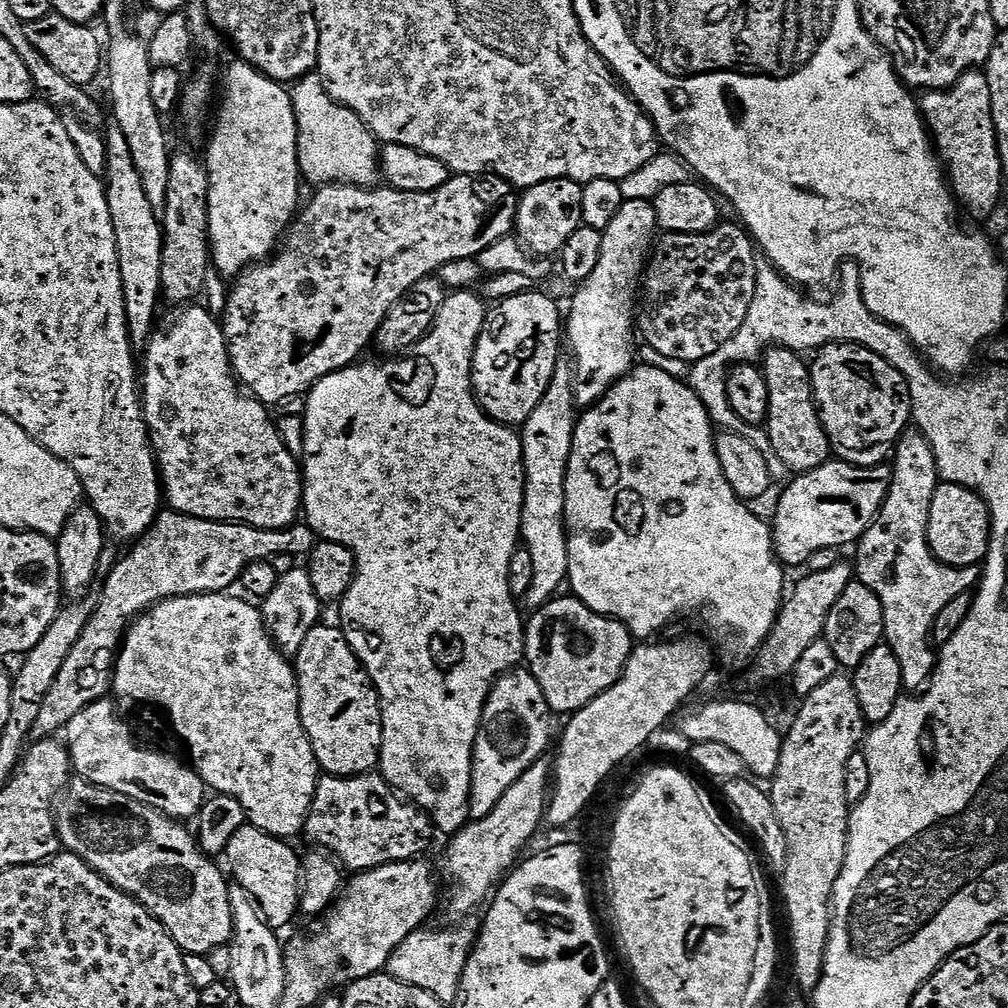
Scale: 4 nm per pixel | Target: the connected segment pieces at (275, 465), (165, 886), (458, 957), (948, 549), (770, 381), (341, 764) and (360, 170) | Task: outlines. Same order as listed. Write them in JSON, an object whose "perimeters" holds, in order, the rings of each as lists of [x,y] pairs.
{"perimeters":[[[[196,306],[181,307],[177,311],[180,313],[164,329],[161,327],[159,330],[153,331],[148,347],[143,349],[142,352],[142,407],[144,420],[148,423],[152,451],[156,454],[156,467],[160,469],[163,499],[171,511],[181,512],[194,518],[227,520],[229,524],[249,524],[255,528],[265,528],[266,530],[289,528],[290,525],[297,523],[298,517],[302,512],[302,501],[304,498],[302,468],[298,463],[298,457],[290,454],[290,450],[286,450],[286,442],[282,442],[280,429],[273,413],[269,411],[261,400],[257,400],[255,396],[245,391],[240,381],[237,380],[236,372],[232,368],[232,359],[228,353],[228,343],[224,337],[221,321],[213,313],[209,312],[207,307],[192,307]]],[[[73,778],[68,781],[67,788],[63,789],[62,795],[59,797],[58,803],[55,805],[56,813],[56,832],[60,835],[60,843],[67,851],[73,852],[78,858],[82,858],[89,864],[99,876],[109,880],[118,890],[122,890],[128,896],[133,896],[142,906],[146,906],[149,914],[160,923],[165,930],[174,938],[174,942],[179,946],[180,951],[187,954],[202,954],[207,956],[208,953],[215,948],[223,948],[232,939],[232,911],[230,910],[230,887],[229,877],[226,875],[225,869],[219,868],[217,861],[213,857],[208,856],[200,849],[196,842],[195,835],[191,831],[188,832],[183,823],[179,820],[171,820],[166,814],[162,814],[158,810],[154,810],[150,806],[146,806],[142,802],[138,802],[134,798],[126,798],[126,794],[118,794],[118,790],[110,790],[103,788],[97,784],[91,784],[88,780]]],[[[472,918],[465,920],[468,920],[465,924],[456,924],[453,928],[428,926],[410,934],[410,938],[402,942],[402,946],[394,950],[394,954],[390,954],[387,975],[410,986],[418,986],[418,990],[434,994],[434,998],[441,1000],[445,1006],[455,1005],[456,995],[460,993],[460,979],[466,970],[466,962],[476,946],[478,935],[477,921],[472,921]]],[[[937,483],[934,502],[930,502],[928,507],[928,545],[937,560],[941,560],[952,568],[979,565],[987,557],[990,549],[990,517],[983,498],[977,492],[971,492],[969,488],[963,488],[957,484]]],[[[769,348],[762,357],[762,371],[766,378],[766,390],[770,394],[766,431],[774,454],[782,458],[789,473],[799,474],[818,470],[833,455],[832,443],[820,421],[816,409],[816,395],[812,389],[812,374],[805,357],[789,348]]],[[[327,622],[316,625],[302,642],[302,650],[294,658],[296,685],[300,695],[300,717],[308,735],[310,746],[316,755],[316,763],[329,776],[363,776],[371,773],[380,762],[382,746],[382,718],[380,717],[380,695],[372,685],[360,659],[354,654],[350,642],[346,642],[344,629],[331,628]]],[[[319,75],[302,77],[291,85],[290,91],[296,119],[296,153],[301,177],[315,186],[355,184],[358,188],[373,187],[381,179],[380,148],[362,118],[358,118],[354,110],[334,102],[334,98],[330,98],[324,89]]]]}

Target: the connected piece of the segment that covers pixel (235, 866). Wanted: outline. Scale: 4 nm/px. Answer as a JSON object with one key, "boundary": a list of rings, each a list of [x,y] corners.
{"boundary":[[[247,823],[238,830],[238,834],[234,834],[234,838],[230,838],[226,853],[231,879],[248,891],[260,909],[264,923],[277,930],[283,930],[298,916],[302,895],[302,860],[299,855],[296,857],[295,850],[288,844],[291,843],[287,839],[271,836]]]}

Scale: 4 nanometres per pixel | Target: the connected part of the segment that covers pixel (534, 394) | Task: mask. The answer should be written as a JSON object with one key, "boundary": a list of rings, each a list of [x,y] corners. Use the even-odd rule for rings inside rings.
{"boundary":[[[539,290],[523,292],[499,301],[496,308],[487,313],[484,329],[476,343],[476,352],[472,356],[472,390],[476,400],[491,420],[509,426],[522,426],[530,414],[534,414],[534,406],[542,402],[542,394],[546,394],[546,386],[550,386],[550,378],[556,369],[556,361],[561,359],[560,338],[562,342],[562,312],[548,296]]]}

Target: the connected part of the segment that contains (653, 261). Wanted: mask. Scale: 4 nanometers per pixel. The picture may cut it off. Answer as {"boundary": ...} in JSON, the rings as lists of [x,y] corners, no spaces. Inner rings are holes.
{"boundary":[[[717,223],[715,228],[711,228],[710,231],[703,232],[702,234],[670,232],[661,235],[646,265],[642,281],[642,300],[643,303],[644,300],[648,303],[648,313],[644,316],[644,340],[658,355],[665,356],[668,360],[681,360],[685,366],[694,365],[702,358],[714,354],[714,350],[718,350],[718,346],[722,346],[727,342],[738,330],[738,326],[742,326],[742,318],[746,318],[746,310],[750,310],[750,302],[754,302],[754,286],[756,285],[756,270],[758,267],[758,259],[756,260],[756,256],[758,257],[757,245],[739,223],[724,223]]]}

